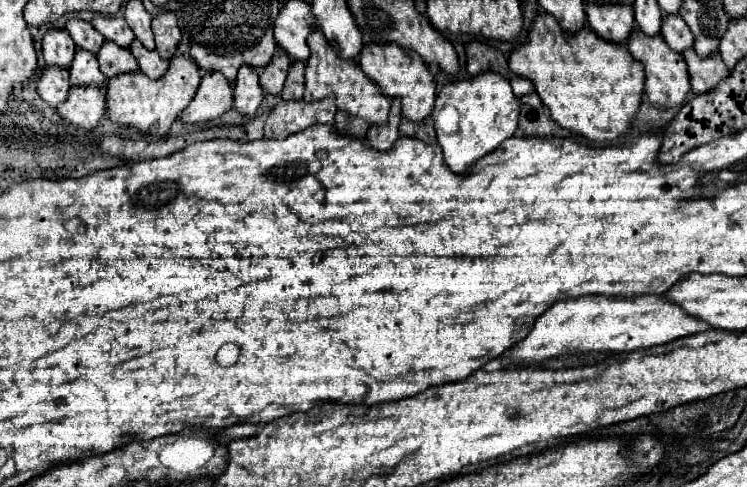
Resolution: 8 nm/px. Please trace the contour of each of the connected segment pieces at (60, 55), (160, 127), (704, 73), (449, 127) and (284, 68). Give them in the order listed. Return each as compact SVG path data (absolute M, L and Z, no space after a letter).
M48 30L42 42L42 54L50 66L70 68L76 54L76 44L66 30Z
M174 56L174 60L170 60L166 76L162 76L160 80L150 80L142 72L110 78L106 84L106 116L120 126L136 128L142 134L166 136L172 122L194 98L200 78L202 74L198 72L198 66L186 56Z
M686 50L684 60L688 64L690 84L692 84L694 94L710 92L712 88L718 86L720 80L730 76L730 72L722 64L720 56L710 56L710 60L698 60L698 56L694 56L692 50Z
M482 72L478 78L456 80L446 84L432 110L438 146L444 150L444 160L456 174L466 174L470 166L482 156L496 150L504 140L516 132L520 102L512 94L506 78L494 72Z
M278 50L274 54L274 60L259 72L260 86L264 88L266 94L280 94L282 92L289 68L290 58L282 50Z

